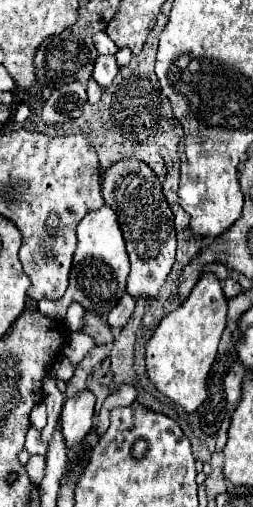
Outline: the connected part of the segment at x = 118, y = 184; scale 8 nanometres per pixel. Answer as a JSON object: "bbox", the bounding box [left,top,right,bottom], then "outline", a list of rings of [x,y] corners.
{"bbox":[102,158,176,298],"outline":[[[122,158],[102,174],[104,202],[116,212],[122,228],[126,250],[130,254],[130,274],[126,282],[128,294],[134,298],[154,298],[164,286],[164,280],[174,264],[176,230],[172,210],[162,194],[158,176],[146,162],[138,158]]]}

